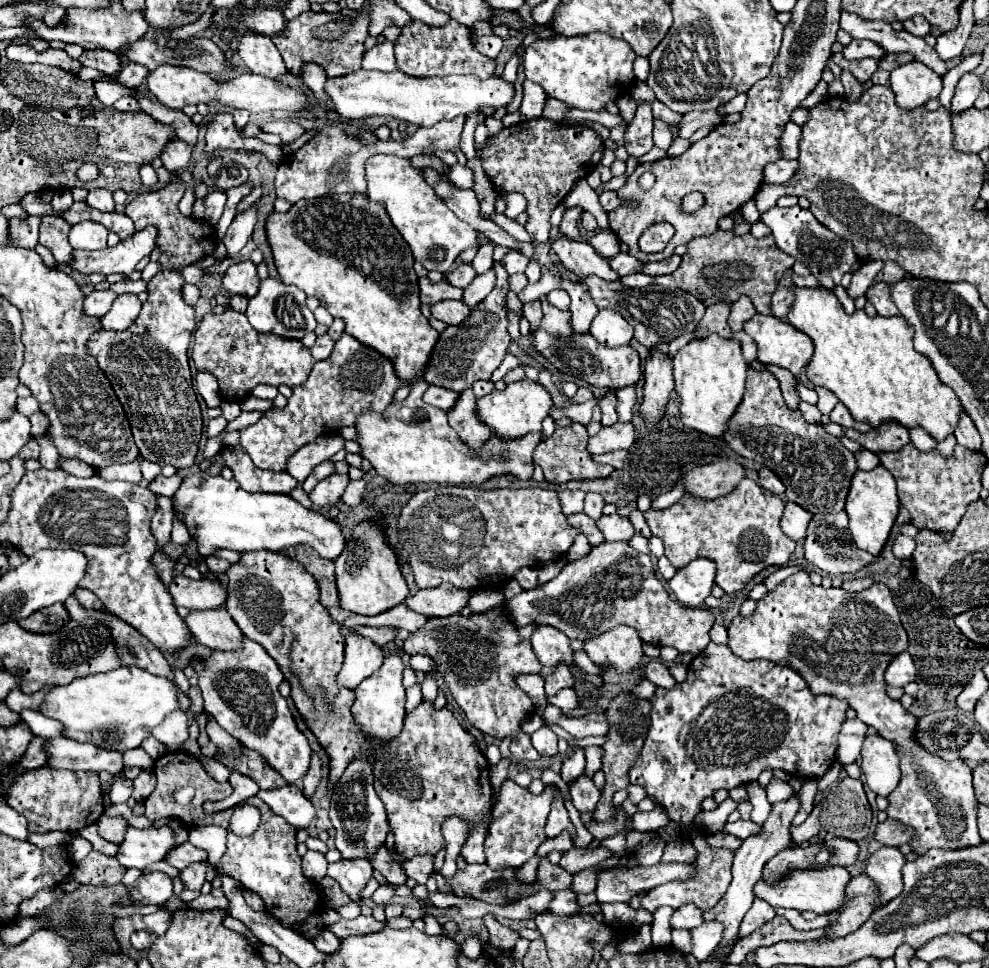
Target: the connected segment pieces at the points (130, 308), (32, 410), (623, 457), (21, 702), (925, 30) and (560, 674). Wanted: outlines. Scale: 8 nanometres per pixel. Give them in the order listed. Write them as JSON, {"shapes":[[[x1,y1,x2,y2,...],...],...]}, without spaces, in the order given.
{"shapes":[[[122,294,114,300,112,308,108,314,104,314,102,320,102,328,104,330,124,330,126,326,130,326,138,314,140,314,142,302,136,294]],[[28,396,28,398,18,398,16,408,18,408,20,413,24,414,26,417,30,417,31,415,40,412,40,404,38,404,38,400,34,400,32,396]],[[614,450,608,454,598,454,598,456,594,456,594,460,606,462,606,464,614,466,616,470,620,470,620,468,624,468,624,462,628,460,628,450]],[[44,686,42,690,34,692,34,696,16,690,16,692,10,692,10,694,8,694,8,700,4,700,4,702,6,702,6,706,8,706,10,710,14,710,14,712,18,712,18,714,20,714,24,708,38,710,40,704,42,704,42,700,44,700,44,696,46,696,46,692,52,690,52,688,56,688,56,686]],[[914,16,914,18,904,22,904,30,908,30,914,36,924,38,924,36,930,34,930,24,924,20,924,16]],[[565,665,556,667,553,674,544,676,545,693,547,697,556,695,563,688,571,688,574,685,574,677]]]}

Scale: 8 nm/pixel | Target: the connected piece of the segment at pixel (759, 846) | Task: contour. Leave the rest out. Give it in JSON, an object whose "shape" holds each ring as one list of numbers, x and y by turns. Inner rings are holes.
{"shape":[[790,796,784,802,776,802,772,804,770,816,766,818,766,822,760,826,760,832,754,836,748,836,746,840,742,840,742,846,734,852,734,862,732,862,732,884,728,886,726,894,722,896,722,900,704,912,704,920,720,920,724,924,724,940,722,944,728,944,730,940,736,938,738,934,738,926,742,916,748,912,748,908,752,906,754,900,754,884,762,878,762,868,764,864,776,856,776,852,788,848,792,844,792,834,790,834,790,826,792,826,792,818,798,814,798,810,802,808,802,802,798,796]]}

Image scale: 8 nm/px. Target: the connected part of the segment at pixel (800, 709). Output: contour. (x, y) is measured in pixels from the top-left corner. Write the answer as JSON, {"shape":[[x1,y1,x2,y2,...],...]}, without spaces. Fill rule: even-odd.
{"shape":[[710,642,702,654,698,654,688,666,688,678,676,684,672,690,656,688,652,696,652,722,648,736,644,740,642,752,636,764,630,768,630,784,638,784,648,792,670,820,678,824,688,824,700,812,704,798,712,796,714,790,746,786,758,780,760,772,766,768,782,768,788,774,798,776,824,776,824,772,836,760,836,736,846,720,848,702,828,696,812,696,804,678,788,666,754,660,746,662,732,654,728,646,718,646],[652,762,660,766,664,776,654,774]]}

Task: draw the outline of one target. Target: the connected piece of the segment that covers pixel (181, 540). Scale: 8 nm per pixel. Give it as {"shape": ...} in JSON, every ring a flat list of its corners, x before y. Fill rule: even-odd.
{"shape":[[179,519,173,520,171,542,175,545,185,545,191,539,186,525]]}

